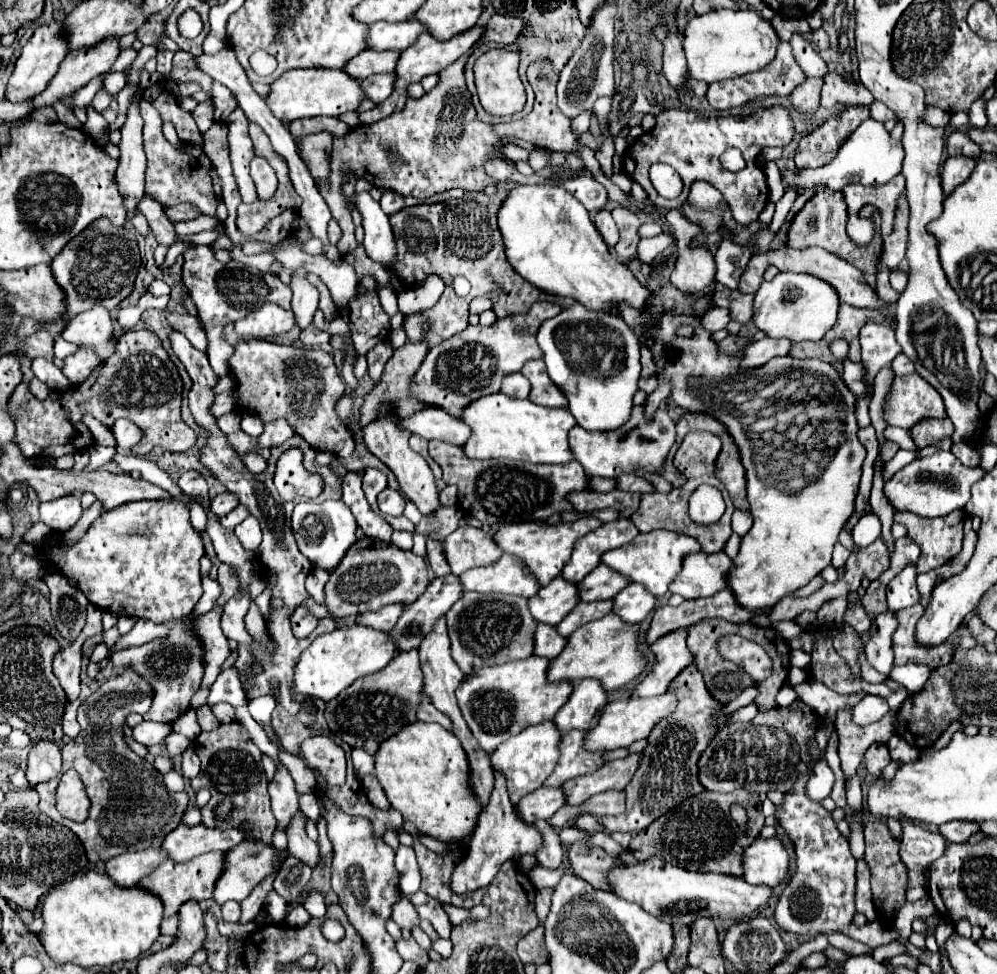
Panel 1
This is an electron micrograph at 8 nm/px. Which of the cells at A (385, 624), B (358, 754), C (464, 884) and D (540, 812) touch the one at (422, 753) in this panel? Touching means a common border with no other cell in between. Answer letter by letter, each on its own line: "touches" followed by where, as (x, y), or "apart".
A: apart
B: touches (374, 764)
C: touches (476, 824)
D: apart

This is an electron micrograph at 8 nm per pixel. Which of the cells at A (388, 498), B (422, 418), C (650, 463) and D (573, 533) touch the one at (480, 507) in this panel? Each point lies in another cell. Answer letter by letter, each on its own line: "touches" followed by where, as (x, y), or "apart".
A: apart
B: touches (446, 442)
C: touches (583, 468)
D: touches (525, 522)

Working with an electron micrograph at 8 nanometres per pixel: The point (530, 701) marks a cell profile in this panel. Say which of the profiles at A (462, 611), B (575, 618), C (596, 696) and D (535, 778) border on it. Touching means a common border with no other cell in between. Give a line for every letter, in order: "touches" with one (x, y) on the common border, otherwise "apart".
A: touches (500, 664)
B: apart
C: touches (565, 702)
D: touches (520, 732)

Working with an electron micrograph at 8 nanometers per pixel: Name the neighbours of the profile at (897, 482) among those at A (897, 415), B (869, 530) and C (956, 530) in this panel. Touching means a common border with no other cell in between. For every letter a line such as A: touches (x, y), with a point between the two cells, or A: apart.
A: apart
B: apart
C: touches (929, 516)

